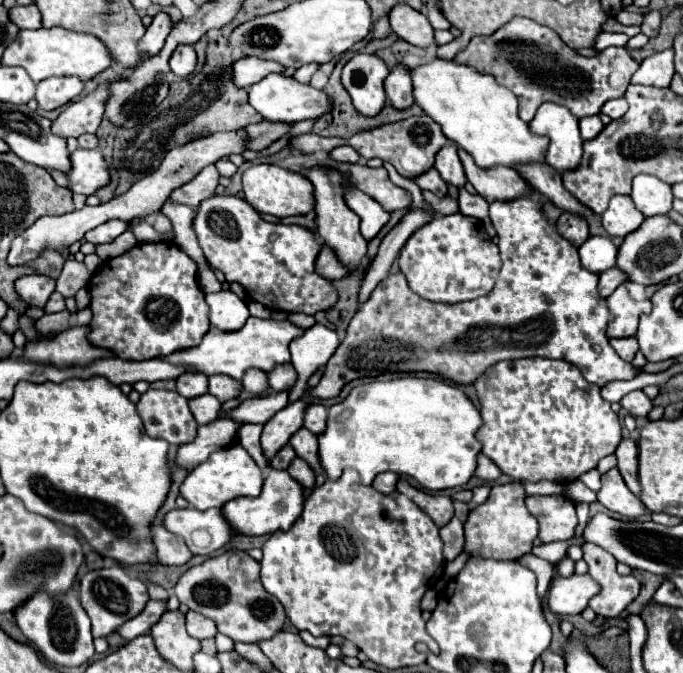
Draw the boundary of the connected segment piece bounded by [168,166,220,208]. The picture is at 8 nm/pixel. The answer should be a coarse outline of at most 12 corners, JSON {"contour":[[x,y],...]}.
{"contour":[[206,166],[168,200],[196,208],[214,194],[220,180],[216,166]]}

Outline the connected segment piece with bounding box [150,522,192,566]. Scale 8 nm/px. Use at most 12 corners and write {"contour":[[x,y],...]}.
{"contour":[[160,522],[150,526],[160,564],[186,564],[192,552]]}

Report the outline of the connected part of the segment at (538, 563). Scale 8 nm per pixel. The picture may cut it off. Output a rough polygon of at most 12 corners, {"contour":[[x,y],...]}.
{"contour":[[524,554],[518,562],[538,578],[538,594],[544,598],[554,576],[548,560]]}

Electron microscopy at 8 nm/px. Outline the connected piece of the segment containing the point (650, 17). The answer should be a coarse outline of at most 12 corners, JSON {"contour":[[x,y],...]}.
{"contour":[[646,12],[640,28],[646,36],[656,36],[660,12]]}

